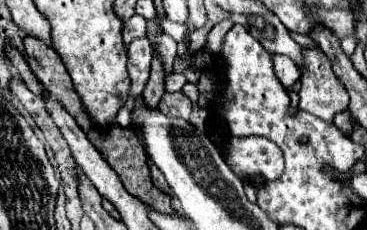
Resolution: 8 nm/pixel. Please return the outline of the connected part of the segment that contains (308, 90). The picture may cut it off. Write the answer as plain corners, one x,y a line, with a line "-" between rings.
318,47
304,49
304,71
300,77
298,107
332,123
332,117
344,111
350,97
332,71
330,59

